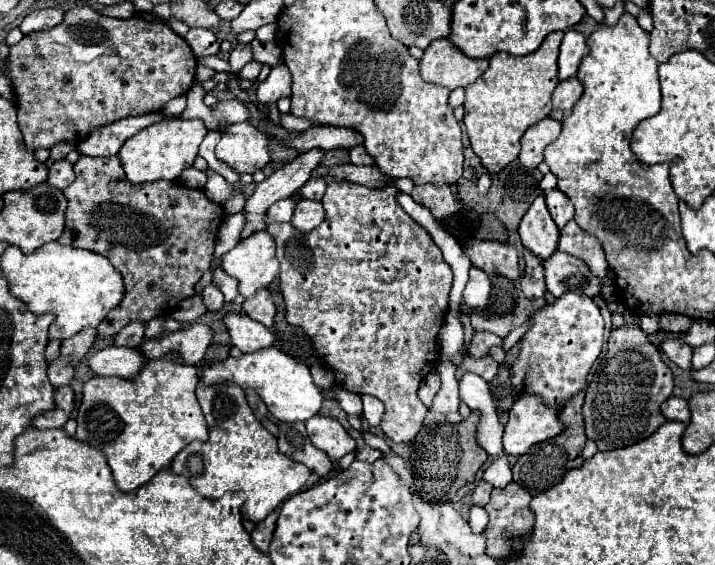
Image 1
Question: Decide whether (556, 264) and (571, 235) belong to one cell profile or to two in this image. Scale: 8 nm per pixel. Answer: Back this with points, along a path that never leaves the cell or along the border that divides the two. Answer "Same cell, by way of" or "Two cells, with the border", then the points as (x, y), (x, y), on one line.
Two cells, with the border (558, 249), (576, 258), (581, 258), (581, 261), (584, 261), (585, 265), (589, 266), (589, 269), (601, 280), (602, 295)

